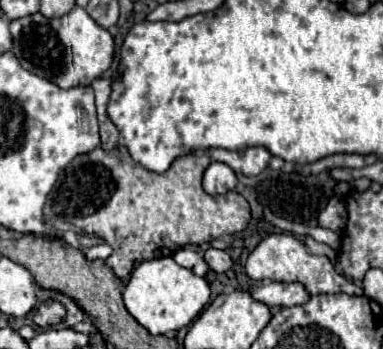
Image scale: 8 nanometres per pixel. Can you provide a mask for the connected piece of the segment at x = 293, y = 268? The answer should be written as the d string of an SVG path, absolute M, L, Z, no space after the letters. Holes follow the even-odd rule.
M272 233L268 235L250 255L246 261L246 275L254 281L262 281L262 279L270 279L270 281L284 281L284 283L302 283L306 287L306 291L310 295L320 295L326 293L330 287L332 293L348 293L348 295L362 295L362 289L356 287L352 281L348 281L346 277L338 275L334 265L328 261L328 257L318 257L306 251L306 245L302 241L298 241L292 235L284 235L284 233ZM332 277L332 285L328 285L324 279Z

